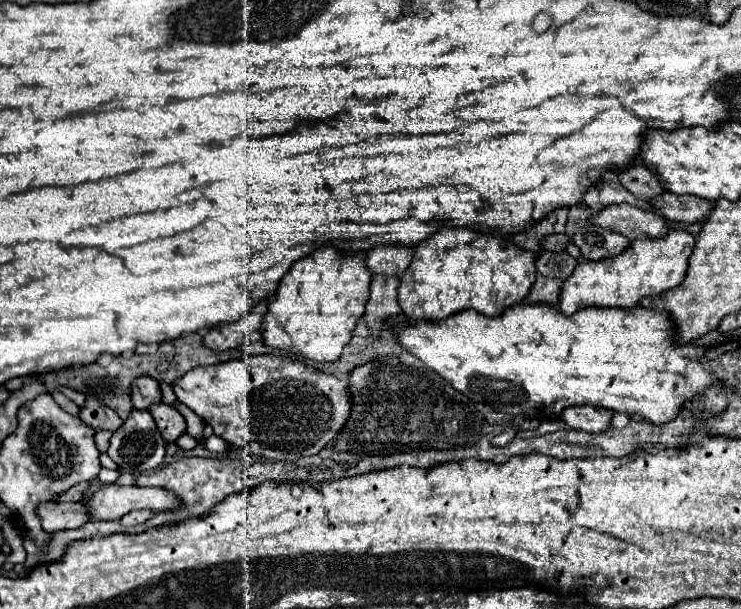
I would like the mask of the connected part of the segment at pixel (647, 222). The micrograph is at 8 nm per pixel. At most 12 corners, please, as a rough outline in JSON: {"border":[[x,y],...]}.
{"border":[[610,204],[590,222],[630,240],[668,232],[662,216]]}

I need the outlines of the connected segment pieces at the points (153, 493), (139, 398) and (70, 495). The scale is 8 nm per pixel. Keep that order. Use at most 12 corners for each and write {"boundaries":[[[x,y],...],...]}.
{"boundaries":[[[108,484],[86,500],[92,520],[120,520],[130,510],[176,506],[162,488]],[[140,376],[130,386],[134,408],[160,402],[160,386],[150,376]],[[76,484],[58,494],[56,502],[80,502],[88,484]]]}

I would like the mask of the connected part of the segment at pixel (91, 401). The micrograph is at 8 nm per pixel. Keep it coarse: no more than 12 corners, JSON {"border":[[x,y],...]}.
{"border":[[94,394],[86,404],[78,416],[96,430],[114,432],[122,420]]}

